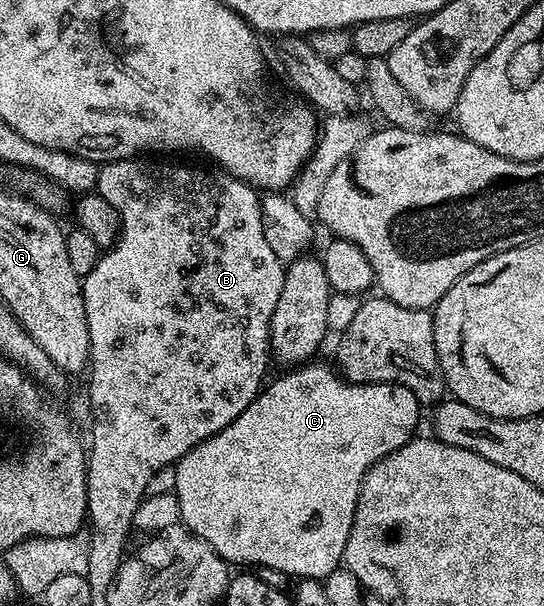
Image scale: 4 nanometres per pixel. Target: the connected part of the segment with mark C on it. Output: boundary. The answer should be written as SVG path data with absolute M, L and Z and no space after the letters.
M309 361L303 365L293 366L285 375L280 375L276 380L269 382L261 390L249 407L242 409L226 429L222 429L214 437L199 443L190 449L176 468L176 488L174 494L180 506L180 520L187 530L196 535L206 545L210 545L220 554L220 558L229 565L245 563L245 568L252 569L282 569L289 577L297 580L318 579L327 580L327 575L332 575L344 561L346 541L350 541L350 529L354 525L354 513L358 505L358 493L362 489L362 481L366 473L384 456L394 453L402 445L406 445L417 434L416 426L420 423L422 404L414 397L410 389L397 383L354 383L345 379L335 366L327 367L324 363Z

